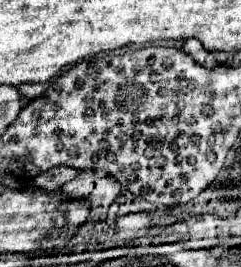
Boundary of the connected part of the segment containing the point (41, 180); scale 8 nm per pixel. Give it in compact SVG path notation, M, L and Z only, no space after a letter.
M56 166L56 168L46 170L46 174L42 172L42 174L36 176L34 180L30 180L30 184L42 186L44 190L50 190L50 192L52 192L52 190L62 188L66 182L74 180L78 174L80 174L80 170L74 170L74 168L70 168L70 166Z

